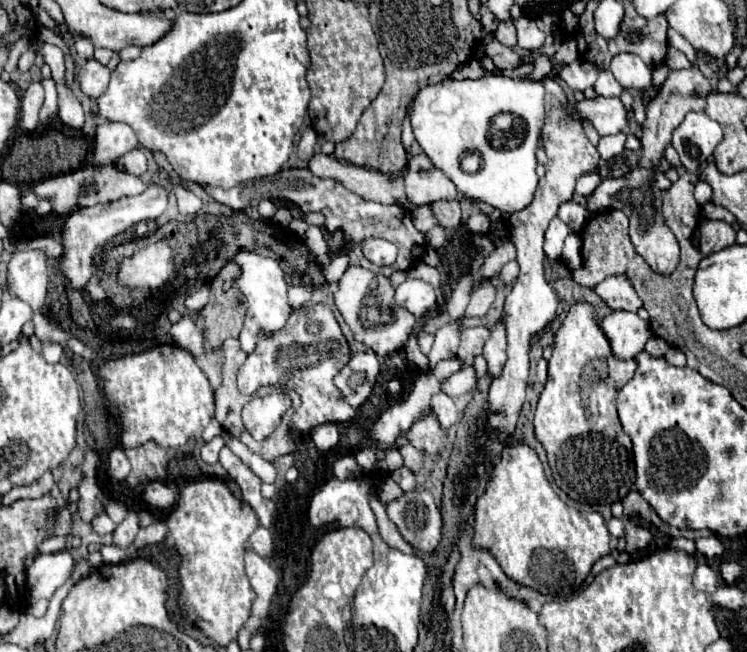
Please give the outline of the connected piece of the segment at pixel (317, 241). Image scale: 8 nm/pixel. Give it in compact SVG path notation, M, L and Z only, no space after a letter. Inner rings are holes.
M309 226L307 232L303 234L303 242L307 246L307 250L311 252L313 260L319 264L319 266L327 266L331 262L331 254L329 254L329 246L323 238L323 232L319 226Z

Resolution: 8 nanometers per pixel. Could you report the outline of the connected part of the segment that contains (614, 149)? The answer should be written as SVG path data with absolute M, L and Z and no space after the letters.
M623 132L621 134L615 134L615 136L603 136L599 140L597 150L599 150L601 158L605 162L609 162L609 160L613 160L613 158L617 158L617 156L621 156L625 152L625 146L623 144L625 144L625 134Z

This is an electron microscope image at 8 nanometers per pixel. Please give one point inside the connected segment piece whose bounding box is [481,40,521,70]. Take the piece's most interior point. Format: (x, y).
(503, 57)

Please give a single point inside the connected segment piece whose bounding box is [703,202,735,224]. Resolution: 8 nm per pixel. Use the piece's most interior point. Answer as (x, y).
(713, 212)

